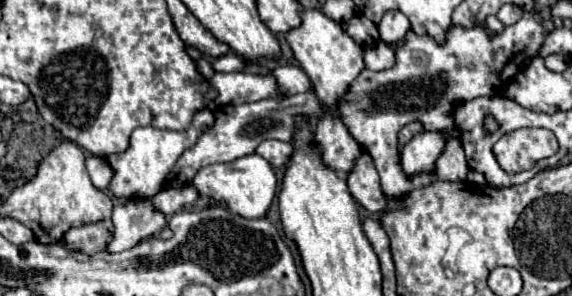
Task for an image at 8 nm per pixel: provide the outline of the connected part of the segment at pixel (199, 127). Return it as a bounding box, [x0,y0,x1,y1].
[105,109,215,199]

